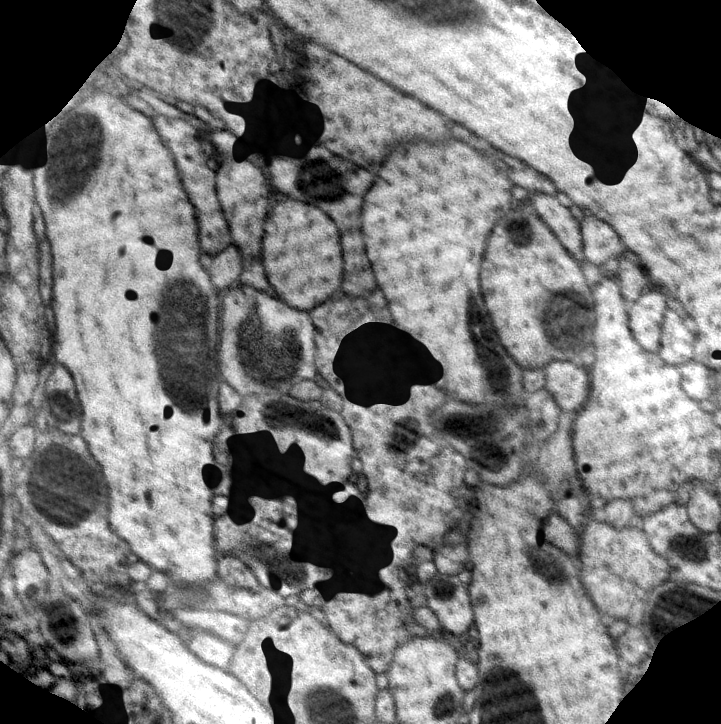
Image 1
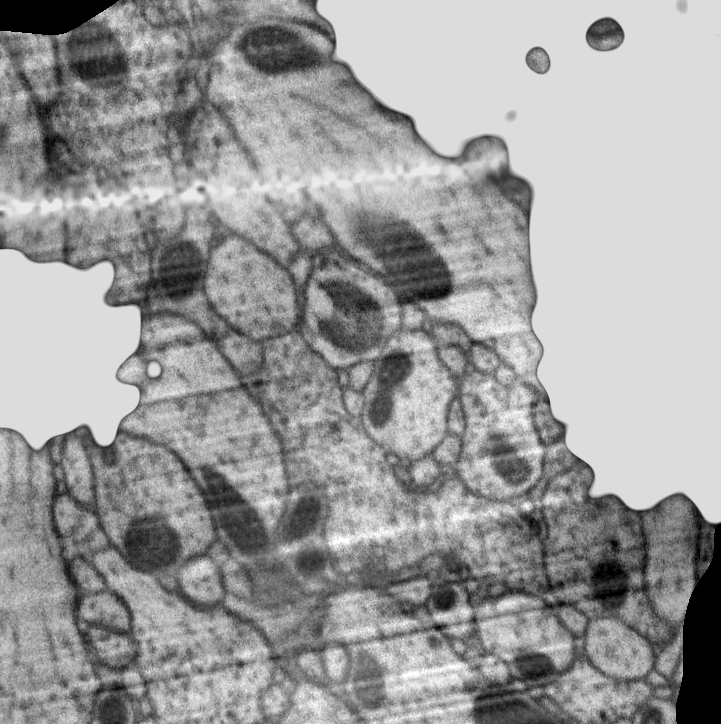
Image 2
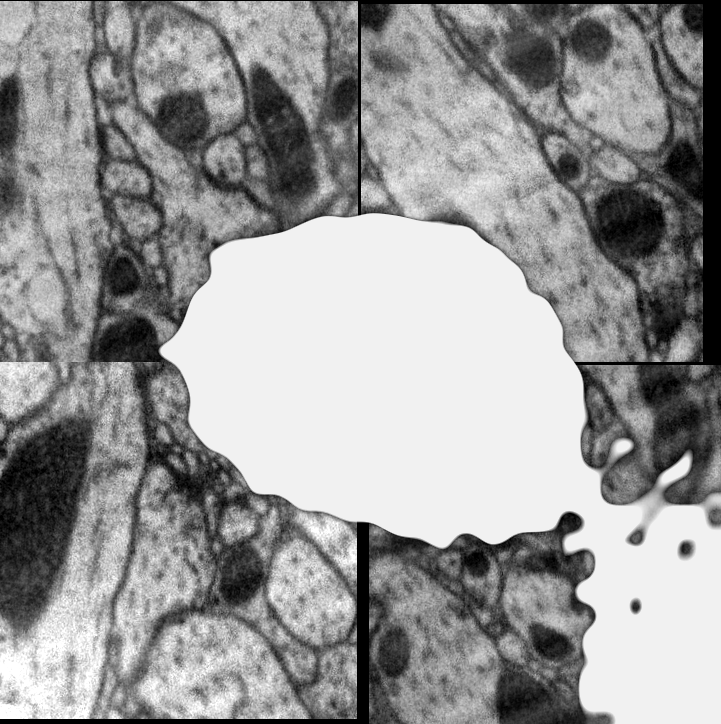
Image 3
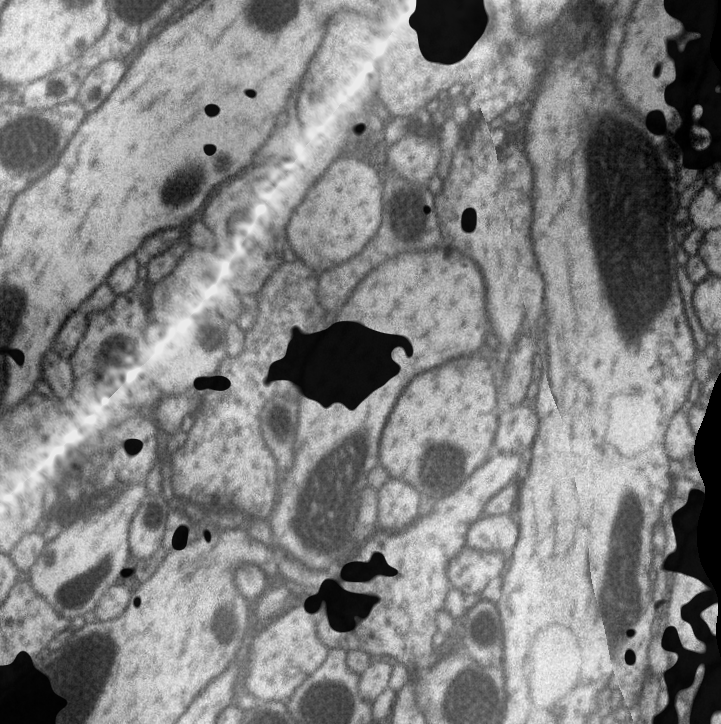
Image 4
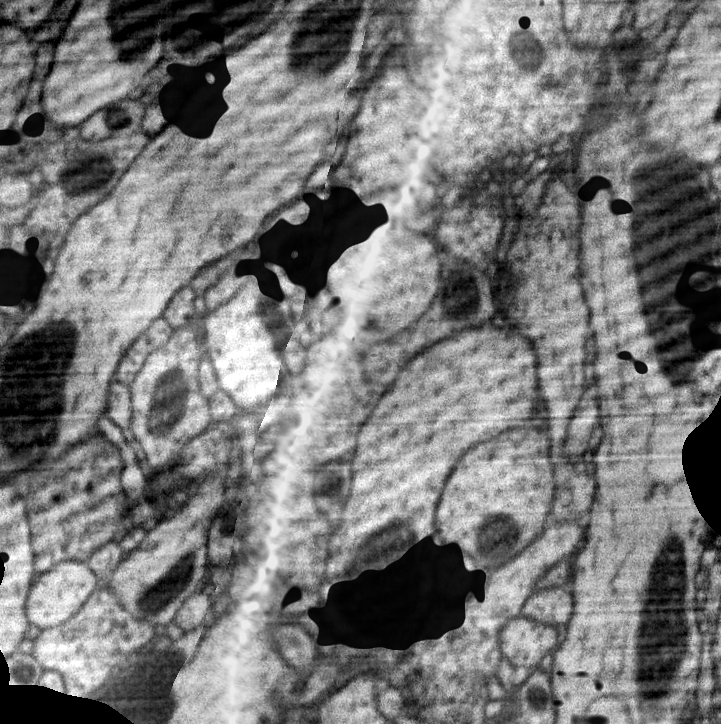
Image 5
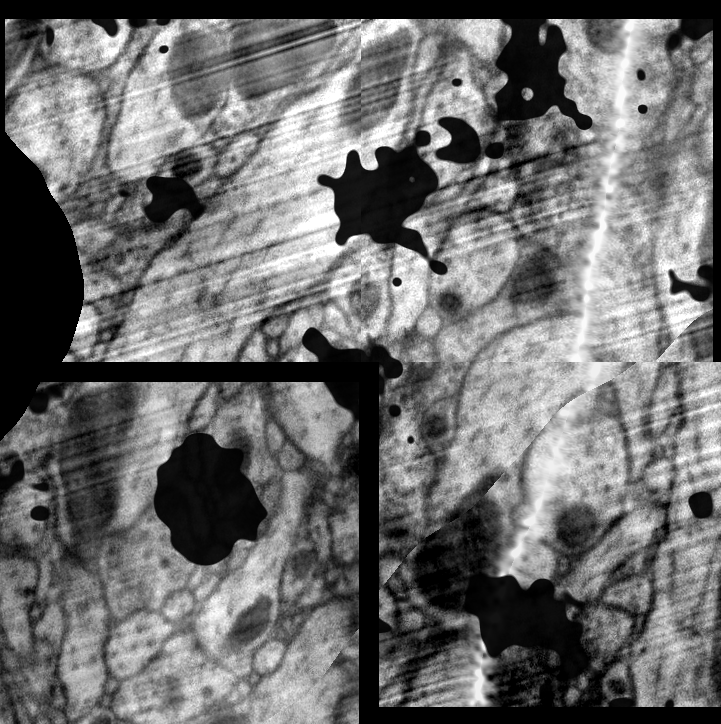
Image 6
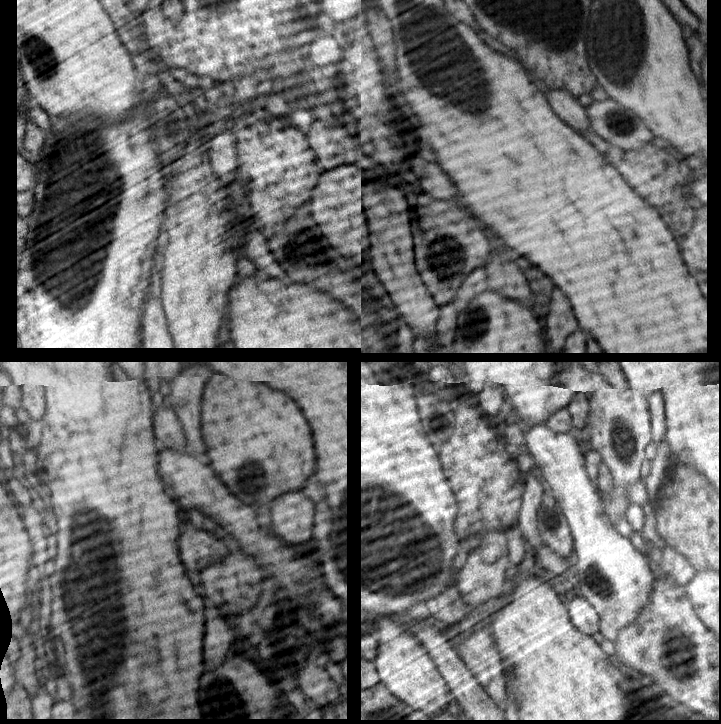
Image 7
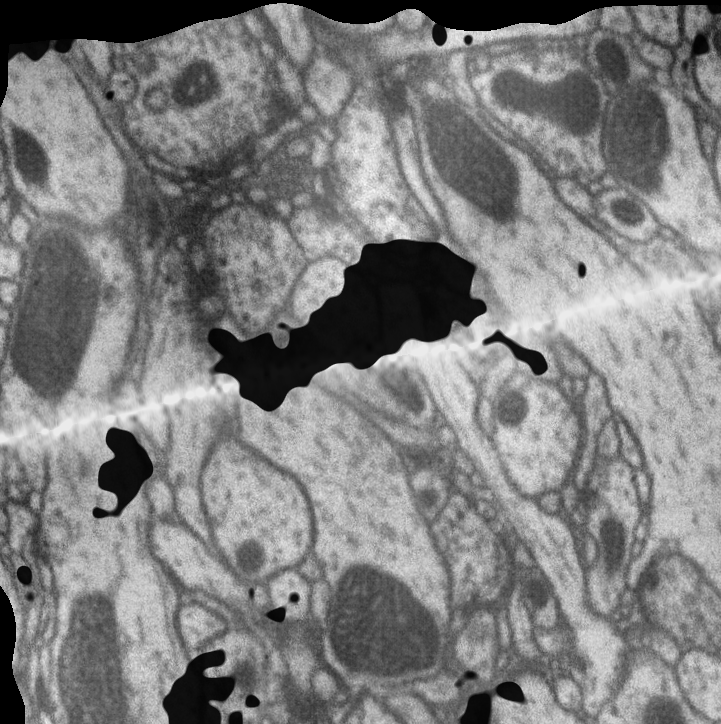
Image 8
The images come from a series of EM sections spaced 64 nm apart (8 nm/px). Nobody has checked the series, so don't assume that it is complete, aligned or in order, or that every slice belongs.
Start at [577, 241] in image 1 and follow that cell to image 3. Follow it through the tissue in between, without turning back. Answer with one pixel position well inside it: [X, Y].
[121, 30]

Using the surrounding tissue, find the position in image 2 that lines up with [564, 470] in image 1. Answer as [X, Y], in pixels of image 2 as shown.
[277, 631]

